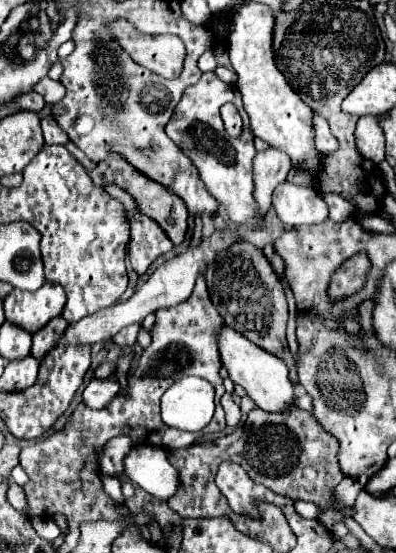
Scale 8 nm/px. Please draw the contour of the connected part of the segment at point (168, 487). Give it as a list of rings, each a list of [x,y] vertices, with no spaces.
[[[133,447],[125,457],[125,477],[161,501],[179,491],[179,473],[159,447]]]

